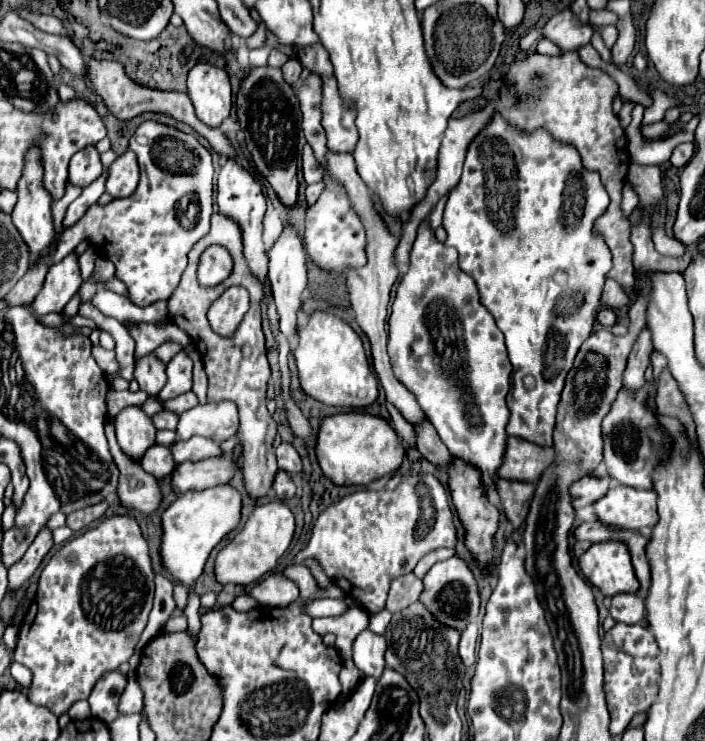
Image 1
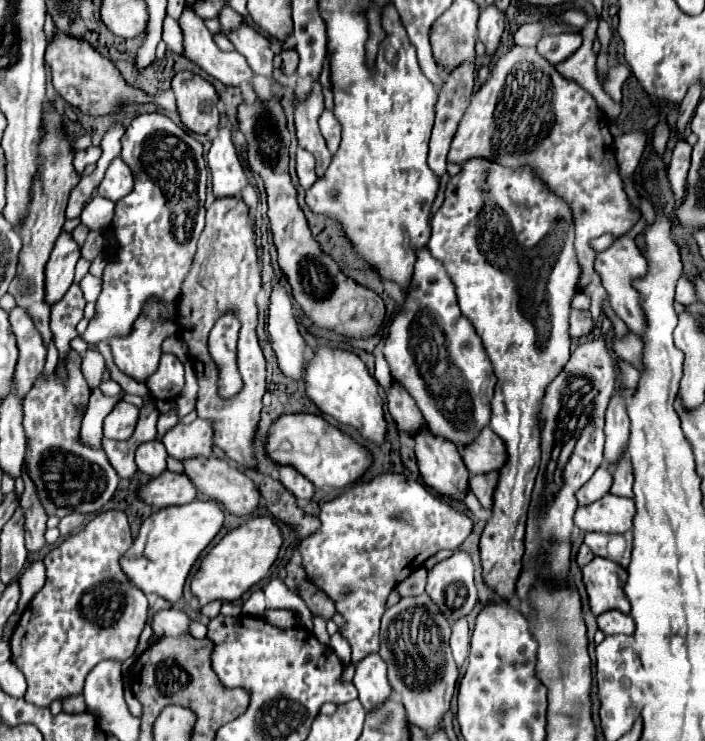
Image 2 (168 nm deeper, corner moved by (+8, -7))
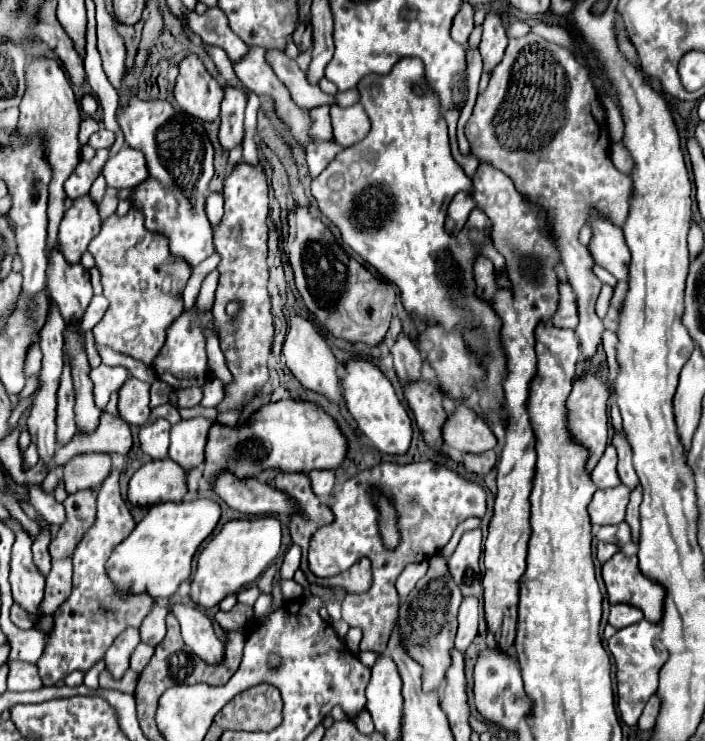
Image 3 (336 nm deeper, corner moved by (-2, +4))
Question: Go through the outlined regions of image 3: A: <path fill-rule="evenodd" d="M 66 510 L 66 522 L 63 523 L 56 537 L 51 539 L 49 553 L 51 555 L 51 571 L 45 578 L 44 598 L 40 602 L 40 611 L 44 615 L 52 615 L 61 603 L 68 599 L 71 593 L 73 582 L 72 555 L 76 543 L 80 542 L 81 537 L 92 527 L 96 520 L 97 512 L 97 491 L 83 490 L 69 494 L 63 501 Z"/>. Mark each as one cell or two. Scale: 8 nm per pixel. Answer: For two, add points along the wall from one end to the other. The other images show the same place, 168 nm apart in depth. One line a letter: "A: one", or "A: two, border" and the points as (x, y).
A: one

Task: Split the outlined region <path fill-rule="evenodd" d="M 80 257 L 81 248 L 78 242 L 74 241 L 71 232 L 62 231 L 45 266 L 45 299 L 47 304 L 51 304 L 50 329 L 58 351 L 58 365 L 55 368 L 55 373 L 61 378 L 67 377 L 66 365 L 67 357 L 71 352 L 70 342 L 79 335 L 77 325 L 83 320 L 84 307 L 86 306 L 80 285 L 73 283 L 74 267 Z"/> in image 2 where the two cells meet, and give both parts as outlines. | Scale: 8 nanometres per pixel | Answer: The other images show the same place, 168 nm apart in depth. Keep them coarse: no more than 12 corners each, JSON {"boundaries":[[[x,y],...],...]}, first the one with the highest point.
{"boundaries":[[[58,236],[45,266],[45,299],[55,304],[74,280],[81,248]],[[80,285],[51,304],[58,377],[67,377],[70,342],[79,334],[86,300]]]}

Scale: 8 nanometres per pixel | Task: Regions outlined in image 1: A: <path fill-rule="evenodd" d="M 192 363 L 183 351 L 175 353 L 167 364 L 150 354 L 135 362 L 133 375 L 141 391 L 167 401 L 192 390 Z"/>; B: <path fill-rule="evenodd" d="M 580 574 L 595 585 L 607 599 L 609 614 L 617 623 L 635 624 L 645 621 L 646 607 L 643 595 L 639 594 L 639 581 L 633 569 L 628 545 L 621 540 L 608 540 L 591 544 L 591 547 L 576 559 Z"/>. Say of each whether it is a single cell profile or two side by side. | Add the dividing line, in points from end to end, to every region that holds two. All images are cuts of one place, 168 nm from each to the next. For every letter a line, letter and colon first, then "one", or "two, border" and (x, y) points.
A: two, border (165, 364), (166, 382), (159, 391), (159, 396)
B: two, border (637, 593), (620, 592), (607, 599)

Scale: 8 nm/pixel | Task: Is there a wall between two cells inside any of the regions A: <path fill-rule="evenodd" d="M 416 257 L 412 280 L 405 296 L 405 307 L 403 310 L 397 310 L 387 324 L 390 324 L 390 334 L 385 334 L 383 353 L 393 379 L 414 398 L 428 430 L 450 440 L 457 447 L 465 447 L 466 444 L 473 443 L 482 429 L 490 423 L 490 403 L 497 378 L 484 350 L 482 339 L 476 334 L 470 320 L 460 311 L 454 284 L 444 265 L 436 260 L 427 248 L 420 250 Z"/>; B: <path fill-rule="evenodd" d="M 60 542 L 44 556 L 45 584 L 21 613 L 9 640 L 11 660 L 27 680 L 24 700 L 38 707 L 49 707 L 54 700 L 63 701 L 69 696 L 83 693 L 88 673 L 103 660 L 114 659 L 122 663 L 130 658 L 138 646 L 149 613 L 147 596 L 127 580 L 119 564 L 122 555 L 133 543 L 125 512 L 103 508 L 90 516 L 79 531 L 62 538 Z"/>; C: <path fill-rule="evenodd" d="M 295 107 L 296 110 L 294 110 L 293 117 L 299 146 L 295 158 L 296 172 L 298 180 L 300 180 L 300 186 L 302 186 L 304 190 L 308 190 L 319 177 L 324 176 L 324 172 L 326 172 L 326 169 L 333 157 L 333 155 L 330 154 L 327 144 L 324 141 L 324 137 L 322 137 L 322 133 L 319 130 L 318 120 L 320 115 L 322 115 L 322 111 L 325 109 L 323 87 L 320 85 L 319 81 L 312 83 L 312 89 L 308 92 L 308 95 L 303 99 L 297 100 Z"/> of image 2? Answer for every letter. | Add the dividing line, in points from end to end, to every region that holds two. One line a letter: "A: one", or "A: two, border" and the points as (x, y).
A: one
B: one
C: two, border (299, 148), (307, 150), (313, 156), (315, 160), (315, 174), (318, 177)

